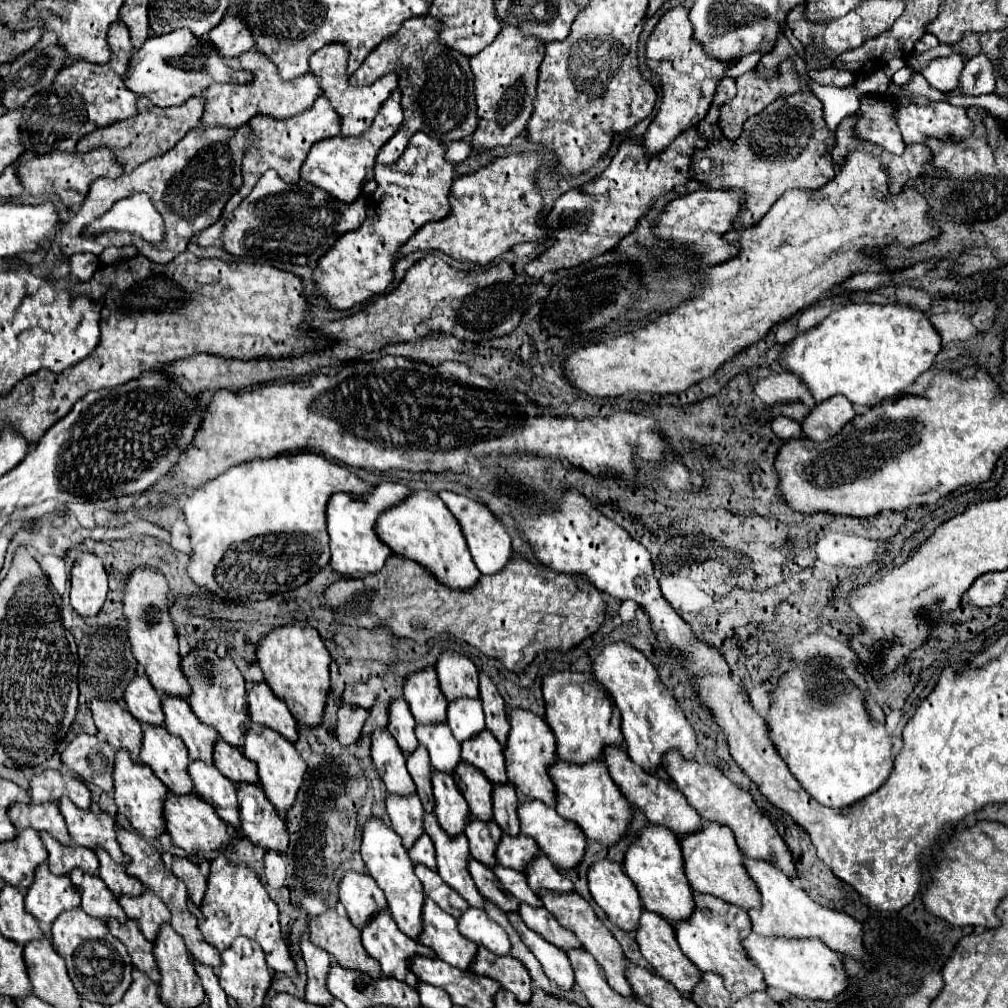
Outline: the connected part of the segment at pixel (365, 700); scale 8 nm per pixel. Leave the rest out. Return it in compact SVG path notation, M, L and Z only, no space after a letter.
M358 683L344 691L342 701L348 705L360 705L364 709L370 709L376 703L376 691L372 691L366 683Z

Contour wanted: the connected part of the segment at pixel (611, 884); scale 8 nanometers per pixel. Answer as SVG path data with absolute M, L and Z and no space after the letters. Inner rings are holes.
M602 859L588 871L588 885L592 899L604 909L606 917L622 931L636 931L642 913L640 895L624 875L622 865Z

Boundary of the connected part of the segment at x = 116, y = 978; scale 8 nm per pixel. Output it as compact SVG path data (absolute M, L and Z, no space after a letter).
M80 907L64 911L52 925L52 945L56 953L66 961L68 975L82 999L102 1003L110 1007L122 1001L124 993L132 985L132 961L126 947L110 935L102 919L90 917Z

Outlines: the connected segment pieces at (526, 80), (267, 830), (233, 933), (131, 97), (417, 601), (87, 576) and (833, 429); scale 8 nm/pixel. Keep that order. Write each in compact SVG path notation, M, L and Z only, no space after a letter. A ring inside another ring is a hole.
M502 27L500 35L488 47L470 57L478 107L478 127L470 137L470 145L476 153L484 153L494 147L508 147L514 137L526 131L526 123L534 109L532 101L536 97L536 81L542 55L542 41L536 37L524 37L516 27Z
M240 785L238 801L244 837L266 851L284 853L288 847L286 823L278 817L274 805L266 799L264 791L256 785Z
M218 855L210 865L210 879L208 879L208 891L202 903L204 923L200 925L202 937L206 943L216 947L218 951L224 951L230 947L230 943L244 935L252 941L256 941L264 955L266 963L272 971L284 973L288 977L296 975L294 961L290 959L290 951L282 939L280 923L278 923L278 907L268 897L266 887L260 883L260 879L254 875L252 869L246 865L232 865L222 855Z
M124 23L110 25L108 43L110 43L108 63L94 65L86 61L74 61L54 77L54 83L50 87L44 87L24 103L22 145L26 151L32 151L34 155L44 155L50 151L72 153L76 149L76 143L90 131L136 115L138 95L124 85L124 73L128 69L128 59L132 55L130 35Z
M392 555L384 569L378 573L370 573L364 577L340 579L332 583L322 597L322 605L328 607L340 625L360 627L360 629L378 629L386 627L396 637L412 639L424 645L428 639L440 633L452 633L460 641L480 649L486 657L498 659L504 663L508 671L524 673L526 667L534 661L534 657L542 651L570 651L572 647L580 645L598 627L604 623L604 593L600 593L594 585L586 579L576 575L562 575L554 573L550 567L530 563L526 559L512 559L500 573L486 575L478 581L476 587L468 591L454 591L442 587L430 573L426 573L418 563L408 561L400 555Z
M82 553L72 567L70 603L80 617L98 615L106 601L108 575L102 561L92 553Z
M834 395L814 405L810 415L802 421L802 431L812 441L822 443L834 437L854 415L852 403L842 395Z

